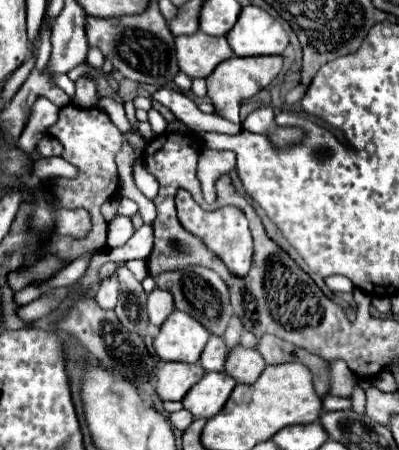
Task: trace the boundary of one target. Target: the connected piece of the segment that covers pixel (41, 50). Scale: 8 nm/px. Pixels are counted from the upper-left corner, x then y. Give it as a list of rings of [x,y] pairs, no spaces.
[[[44,17],[44,27],[42,27],[42,33],[40,33],[40,39],[38,39],[38,61],[36,61],[38,69],[44,69],[48,65],[50,51],[52,51],[52,43],[50,43],[50,19]]]

